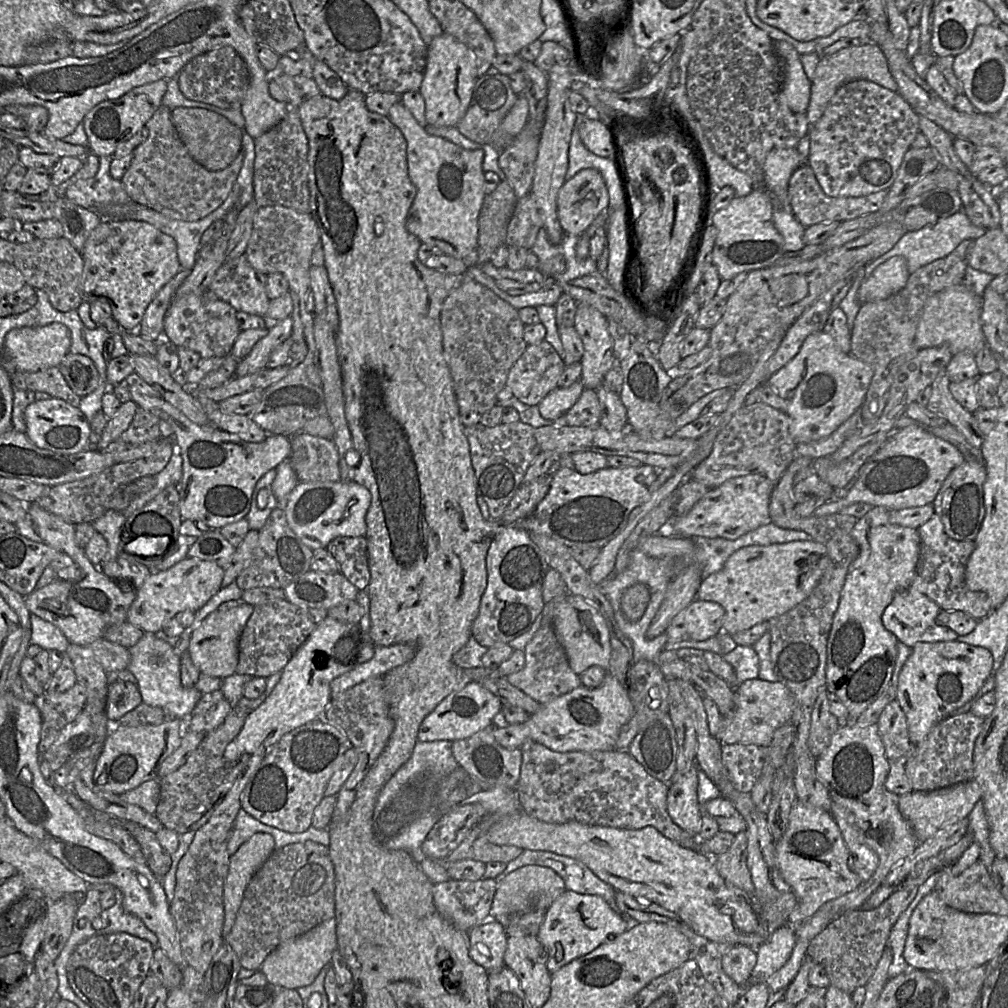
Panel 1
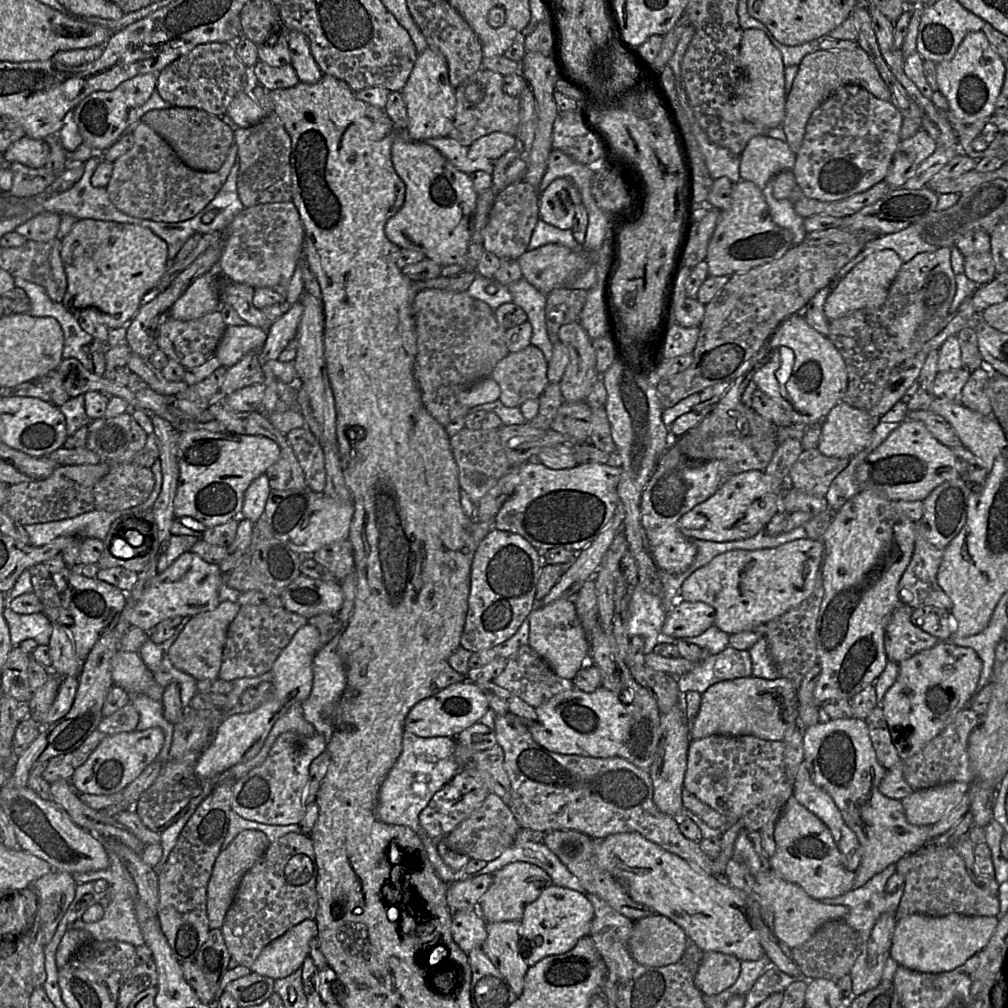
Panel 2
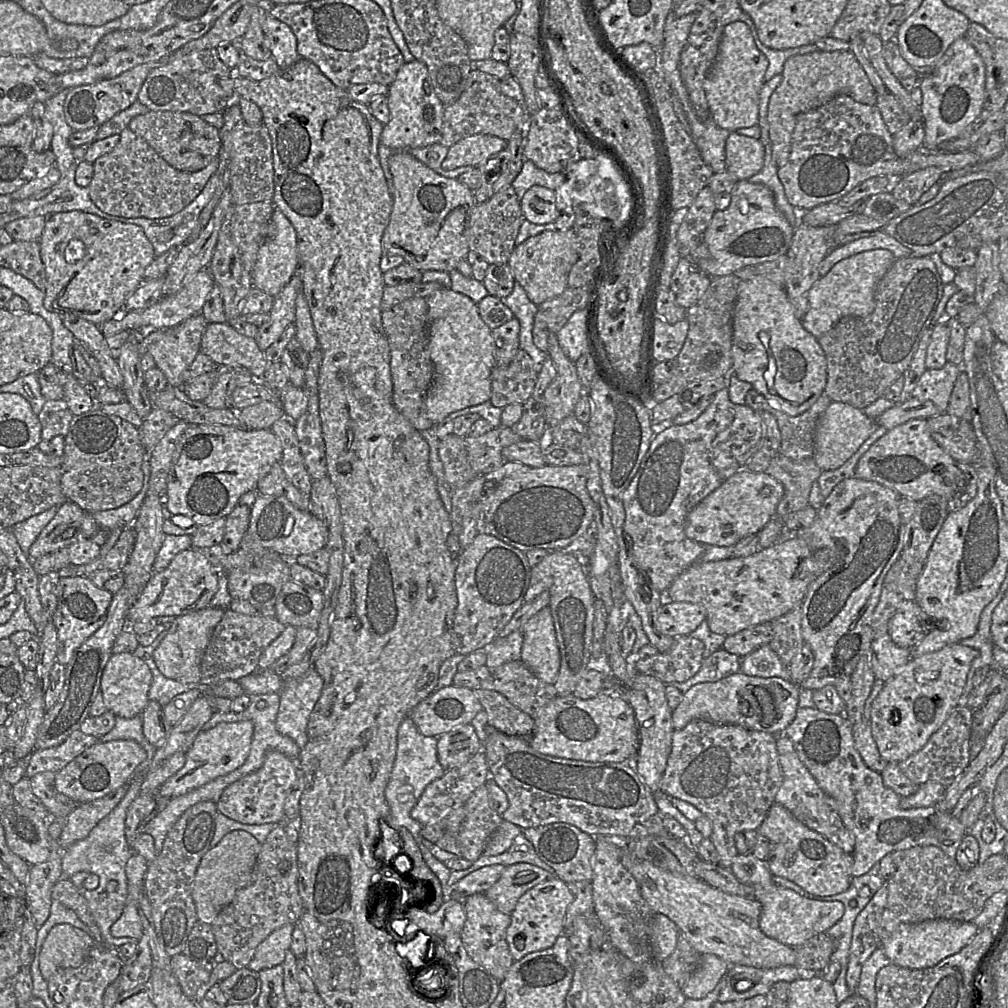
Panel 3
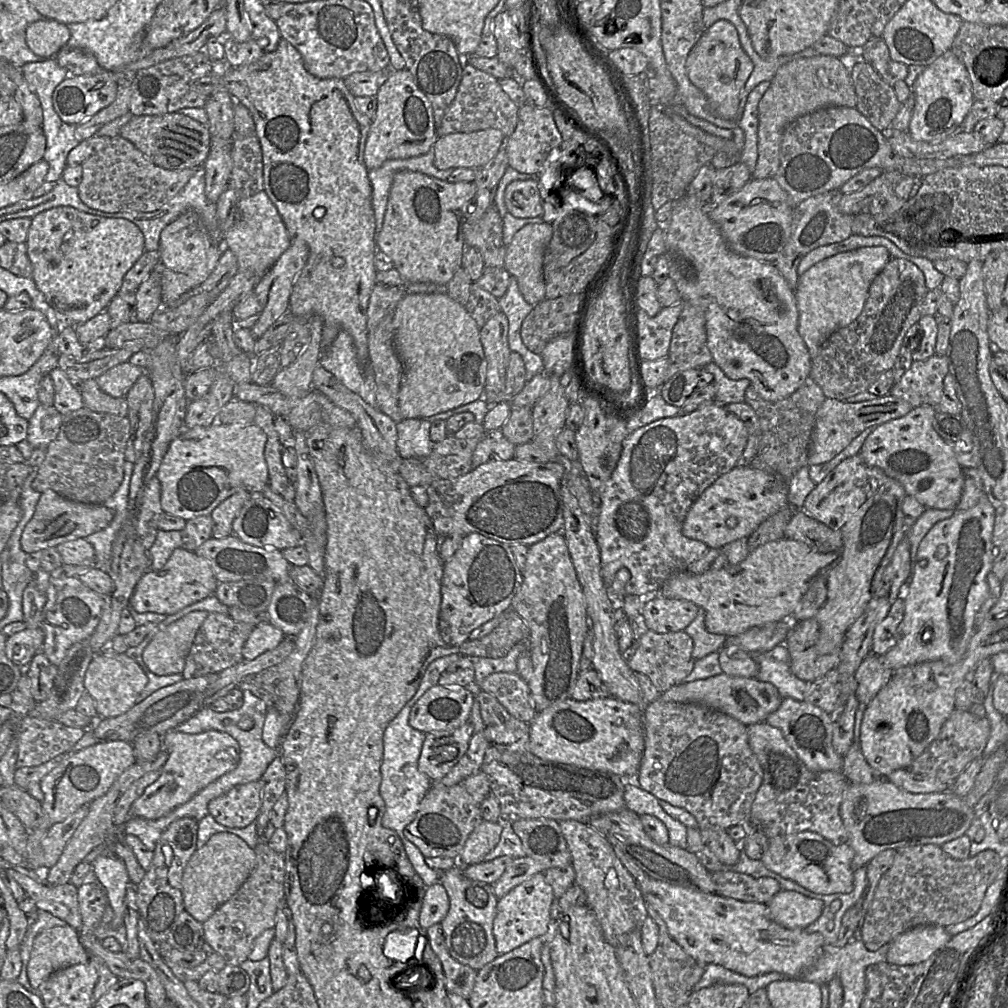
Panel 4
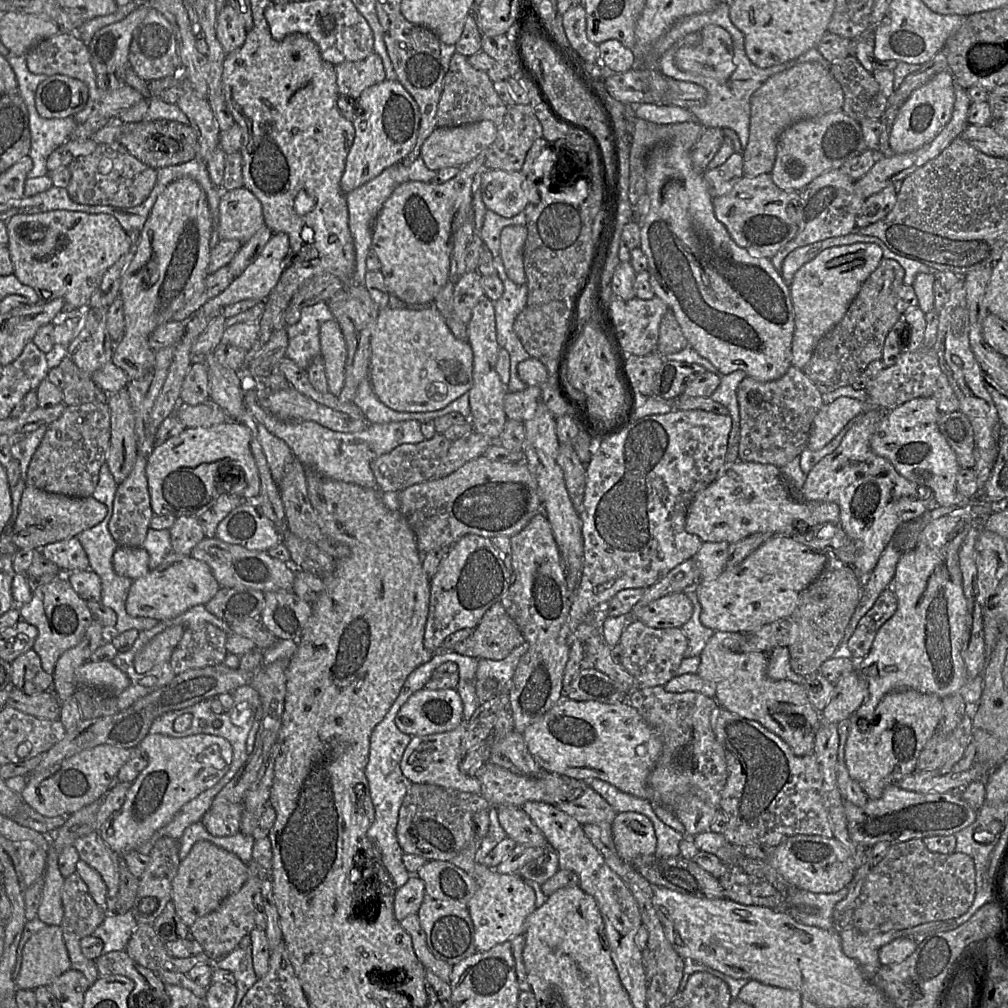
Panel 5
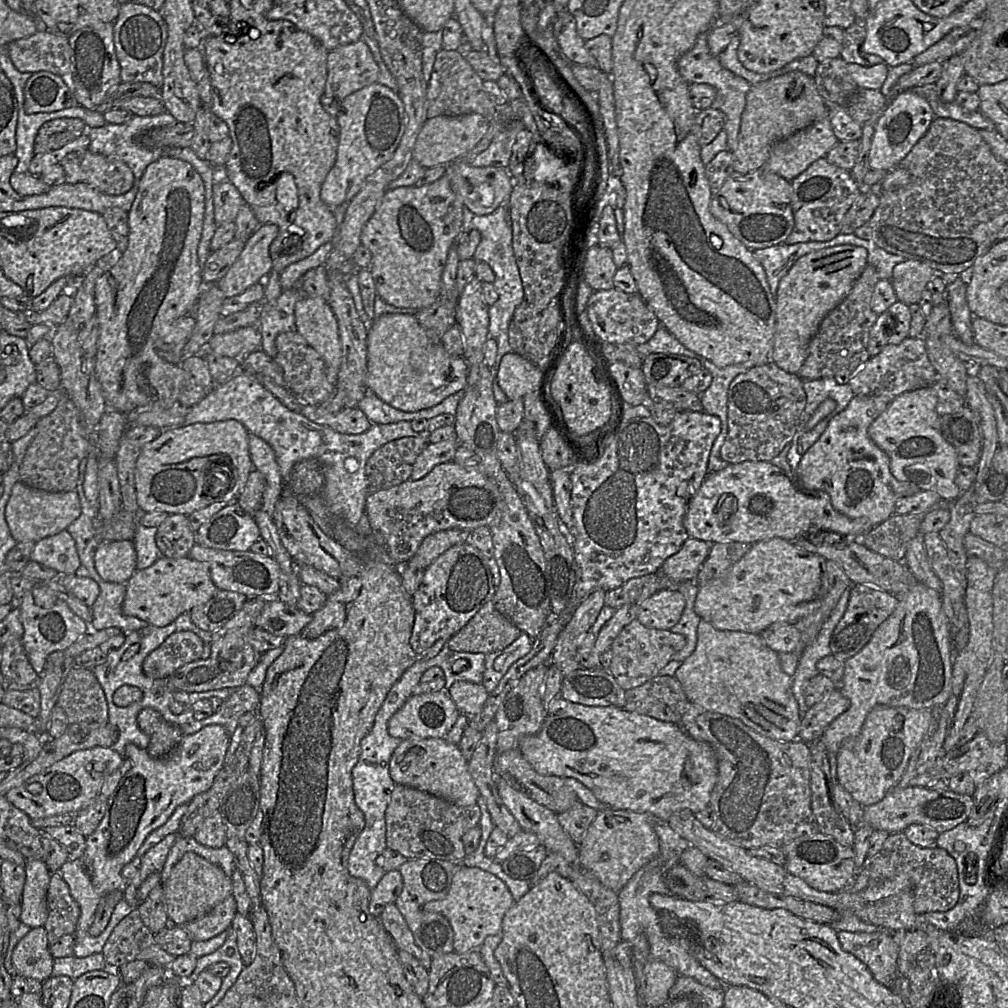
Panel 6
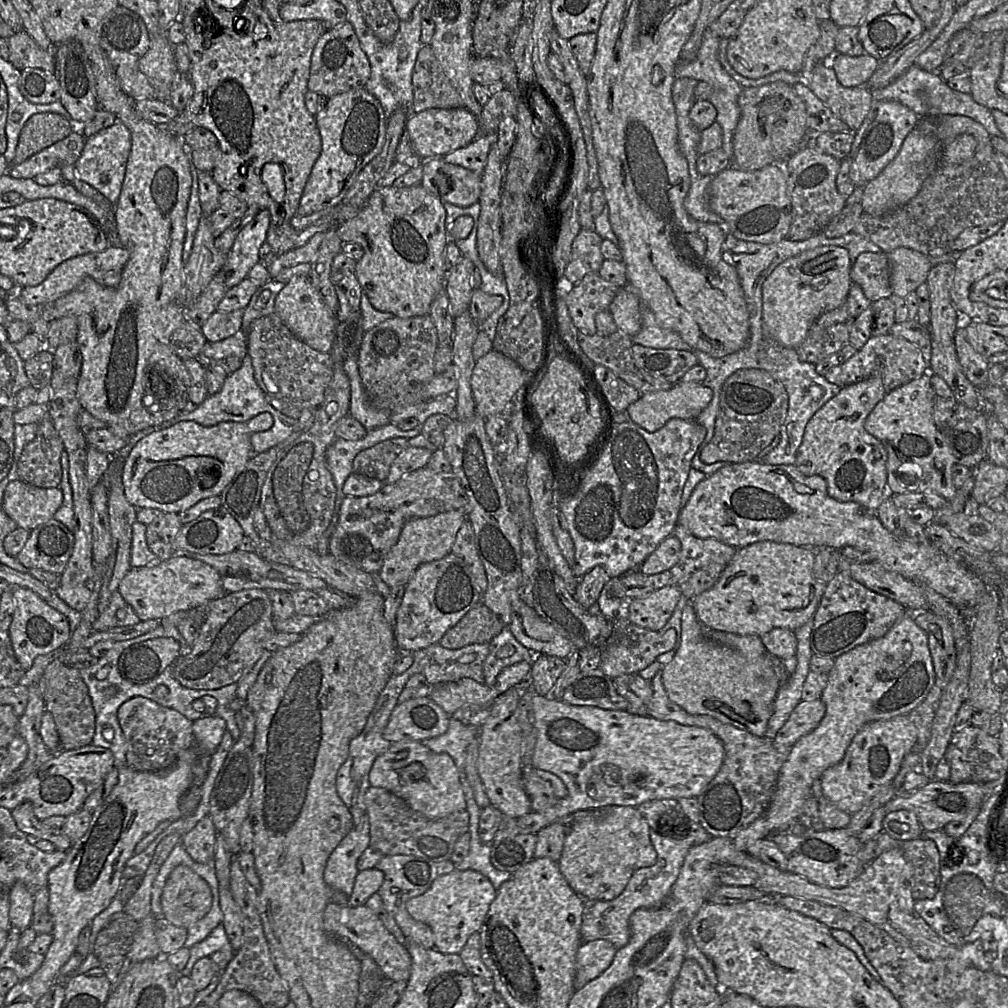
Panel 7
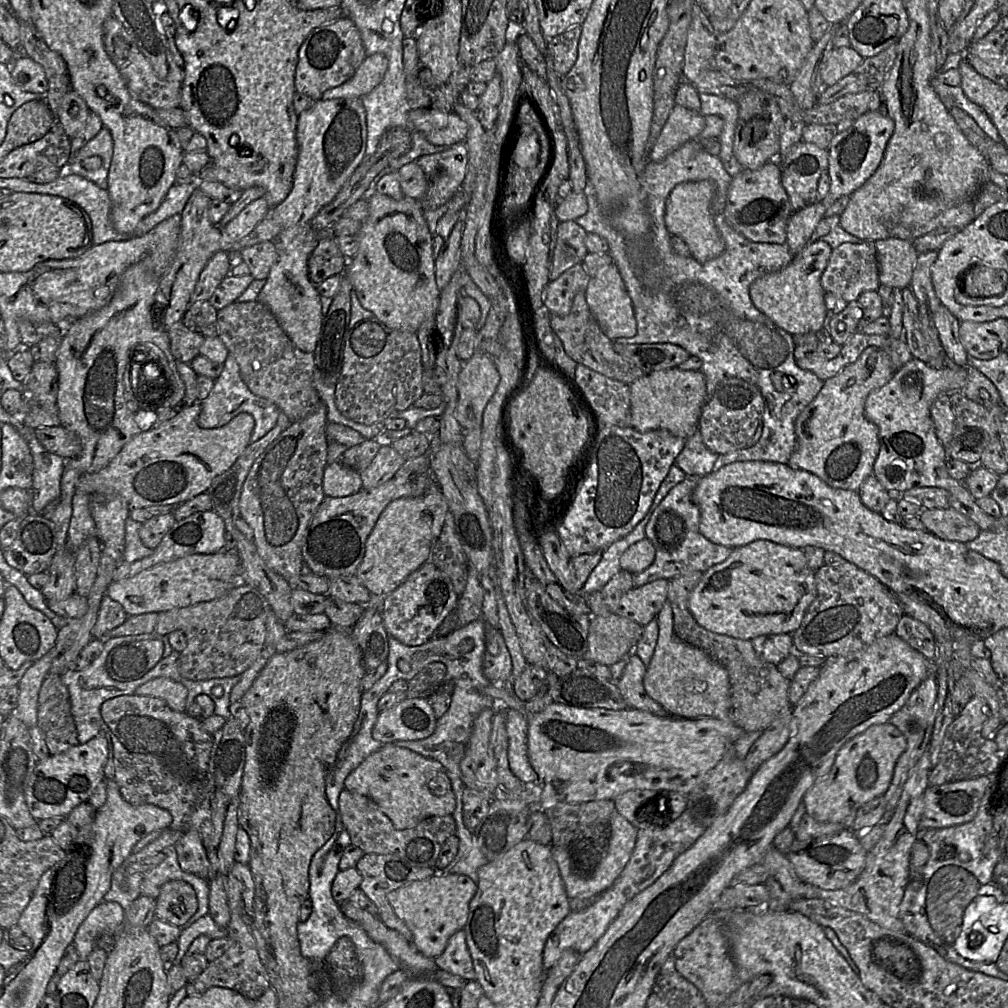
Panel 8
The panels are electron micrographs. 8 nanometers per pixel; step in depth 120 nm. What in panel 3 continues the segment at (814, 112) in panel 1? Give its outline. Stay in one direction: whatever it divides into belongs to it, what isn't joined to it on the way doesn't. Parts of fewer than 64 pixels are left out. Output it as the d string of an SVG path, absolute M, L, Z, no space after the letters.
M851 50L821 51L795 55L784 64L782 81L769 98L768 134L774 164L783 166L791 153L792 133L797 116L816 109L837 95L848 95L861 104L875 105L877 92Z

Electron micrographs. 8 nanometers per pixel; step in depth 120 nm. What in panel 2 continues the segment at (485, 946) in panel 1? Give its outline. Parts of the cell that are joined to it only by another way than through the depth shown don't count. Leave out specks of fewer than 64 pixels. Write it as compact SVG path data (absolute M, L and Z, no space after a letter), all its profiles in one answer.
M477 909L453 912L451 933L454 941L467 954L480 949L487 938L487 922Z

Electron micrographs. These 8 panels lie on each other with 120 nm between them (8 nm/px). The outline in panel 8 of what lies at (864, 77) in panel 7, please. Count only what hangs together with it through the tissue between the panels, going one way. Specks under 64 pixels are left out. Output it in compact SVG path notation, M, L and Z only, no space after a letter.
M852 47L833 48L825 57L821 66L821 78L827 85L834 85L853 72L864 60Z

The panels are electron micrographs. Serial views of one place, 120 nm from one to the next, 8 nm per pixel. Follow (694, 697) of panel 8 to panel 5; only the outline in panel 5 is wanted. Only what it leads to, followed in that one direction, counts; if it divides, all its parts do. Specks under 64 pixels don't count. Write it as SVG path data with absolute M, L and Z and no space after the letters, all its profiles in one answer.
M715 631L699 656L700 664L696 674L714 686L714 698L721 708L759 722L782 738L797 756L813 753L815 735L821 726L820 711L811 705L802 684L789 680L772 680L767 676L768 654L753 651L747 643L747 633Z

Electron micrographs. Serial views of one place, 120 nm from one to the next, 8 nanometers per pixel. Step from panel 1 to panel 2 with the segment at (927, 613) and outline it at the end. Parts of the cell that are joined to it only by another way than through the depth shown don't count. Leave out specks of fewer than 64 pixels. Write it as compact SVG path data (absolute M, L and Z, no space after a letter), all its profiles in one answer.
M899 605L891 614L884 639L888 661L901 663L940 642L937 637L912 623L913 610L909 606Z

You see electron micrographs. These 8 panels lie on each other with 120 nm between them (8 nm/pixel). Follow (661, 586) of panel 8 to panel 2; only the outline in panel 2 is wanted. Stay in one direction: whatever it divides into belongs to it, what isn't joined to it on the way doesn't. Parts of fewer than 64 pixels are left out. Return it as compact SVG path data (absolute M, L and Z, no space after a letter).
M677 601L661 627L663 637L687 638L701 635L714 625L715 609L704 602Z

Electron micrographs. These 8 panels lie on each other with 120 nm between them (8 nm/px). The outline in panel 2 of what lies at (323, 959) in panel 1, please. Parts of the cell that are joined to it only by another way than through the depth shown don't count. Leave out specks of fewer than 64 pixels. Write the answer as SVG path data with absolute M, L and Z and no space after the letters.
M314 919L295 925L262 950L250 967L251 971L274 980L297 972L309 957L310 943L317 933Z

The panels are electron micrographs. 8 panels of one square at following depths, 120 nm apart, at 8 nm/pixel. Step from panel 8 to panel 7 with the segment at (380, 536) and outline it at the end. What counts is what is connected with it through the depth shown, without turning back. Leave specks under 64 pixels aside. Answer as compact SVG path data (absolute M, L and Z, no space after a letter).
M451 510L435 516L411 519L406 522L398 541L388 552L378 572L378 579L390 589L405 586L420 565L441 559L451 552L457 532L466 520L463 511Z

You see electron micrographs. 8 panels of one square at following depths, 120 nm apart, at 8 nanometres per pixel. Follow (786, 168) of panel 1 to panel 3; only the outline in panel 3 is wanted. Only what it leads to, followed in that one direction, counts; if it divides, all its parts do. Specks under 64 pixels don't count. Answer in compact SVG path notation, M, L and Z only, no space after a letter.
M731 132L725 144L727 171L739 181L748 180L764 166L765 147L759 139Z

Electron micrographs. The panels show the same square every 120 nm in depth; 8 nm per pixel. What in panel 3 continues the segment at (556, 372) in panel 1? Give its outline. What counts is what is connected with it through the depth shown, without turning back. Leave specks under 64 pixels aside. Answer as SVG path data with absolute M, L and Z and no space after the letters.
M520 349L507 366L493 368L490 402L499 408L524 403L532 396L538 374L530 355Z

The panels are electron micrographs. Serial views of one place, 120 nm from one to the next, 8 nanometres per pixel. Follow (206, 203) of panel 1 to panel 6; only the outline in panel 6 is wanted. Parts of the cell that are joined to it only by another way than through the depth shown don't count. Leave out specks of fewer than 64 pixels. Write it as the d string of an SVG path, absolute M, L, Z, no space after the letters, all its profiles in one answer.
M88 150L67 154L60 165L66 183L86 183L107 195L121 195L135 186L133 172L124 162Z

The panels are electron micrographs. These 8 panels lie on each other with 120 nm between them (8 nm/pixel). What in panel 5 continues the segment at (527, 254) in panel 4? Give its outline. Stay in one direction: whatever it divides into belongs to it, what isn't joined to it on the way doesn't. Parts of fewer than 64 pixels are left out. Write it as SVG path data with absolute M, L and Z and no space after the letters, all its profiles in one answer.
M524 225L505 227L500 236L500 258L508 277L518 285L527 285L523 263L523 250L527 237Z

